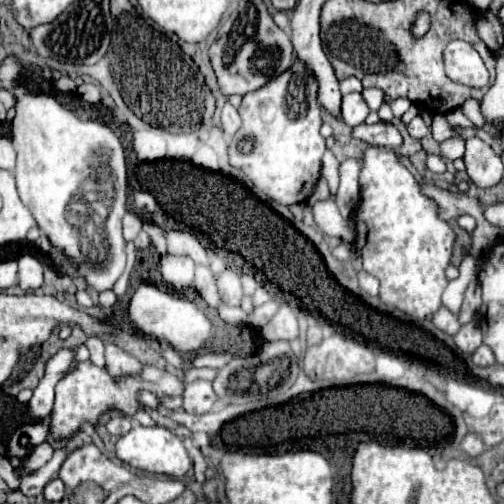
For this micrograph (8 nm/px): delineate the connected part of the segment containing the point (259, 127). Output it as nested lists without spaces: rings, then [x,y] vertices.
[[[296,58],[286,72],[242,98],[240,116],[242,126],[230,144],[230,164],[280,204],[288,206],[308,200],[318,182],[320,160],[326,150],[320,136],[322,108],[318,102],[318,80],[312,70]]]

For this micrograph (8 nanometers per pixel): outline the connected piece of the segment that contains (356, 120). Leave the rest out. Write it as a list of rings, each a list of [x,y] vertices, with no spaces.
[[[352,92],[352,94],[344,94],[342,96],[342,110],[340,110],[340,114],[342,114],[342,120],[344,120],[346,126],[354,128],[354,126],[362,124],[366,120],[368,112],[370,112],[370,108],[366,106],[362,94]]]

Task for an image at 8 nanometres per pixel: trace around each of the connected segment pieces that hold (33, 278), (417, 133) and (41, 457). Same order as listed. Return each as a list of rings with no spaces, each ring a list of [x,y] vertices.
[[[24,254],[18,258],[18,280],[24,292],[42,286],[42,264],[32,254]]]
[[[416,116],[416,118],[408,124],[408,134],[410,134],[412,138],[418,138],[418,140],[428,134],[428,126],[424,124],[424,120],[422,120],[420,116]]]
[[[42,442],[40,446],[36,446],[36,450],[14,472],[16,474],[26,474],[28,470],[34,472],[34,470],[42,468],[52,458],[52,454],[54,454],[54,446],[50,442]]]

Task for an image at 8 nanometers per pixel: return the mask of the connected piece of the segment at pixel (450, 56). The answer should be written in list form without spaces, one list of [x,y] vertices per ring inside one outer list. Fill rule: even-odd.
[[[452,40],[444,50],[444,64],[450,80],[472,88],[488,86],[488,70],[472,44]]]

